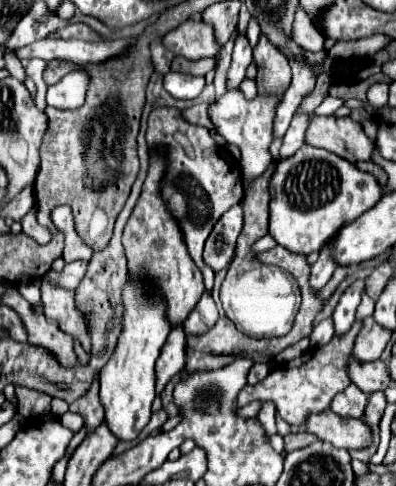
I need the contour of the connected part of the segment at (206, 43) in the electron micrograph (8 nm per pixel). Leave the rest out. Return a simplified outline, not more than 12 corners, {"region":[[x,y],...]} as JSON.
{"region":[[187,20],[163,36],[183,58],[215,58],[217,42],[205,22]]}

